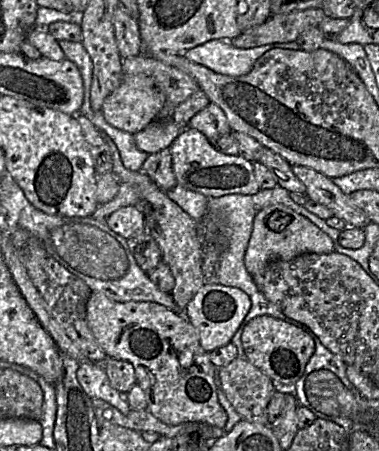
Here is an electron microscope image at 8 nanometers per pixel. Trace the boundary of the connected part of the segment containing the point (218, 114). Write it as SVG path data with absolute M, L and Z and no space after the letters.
M213 103L196 113L186 128L200 131L215 148L219 139L232 131L223 110Z

